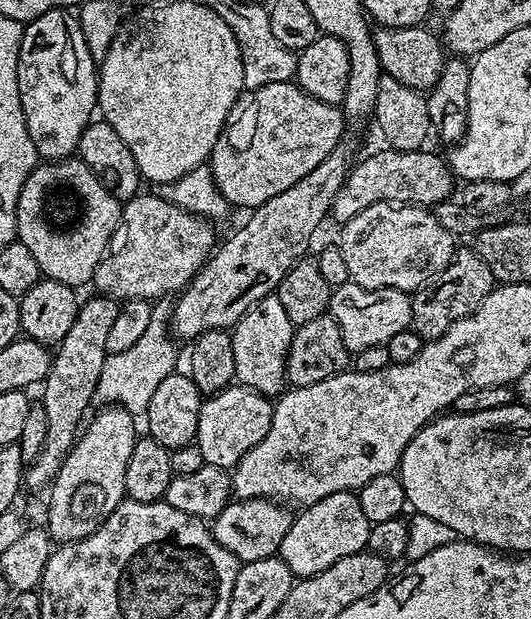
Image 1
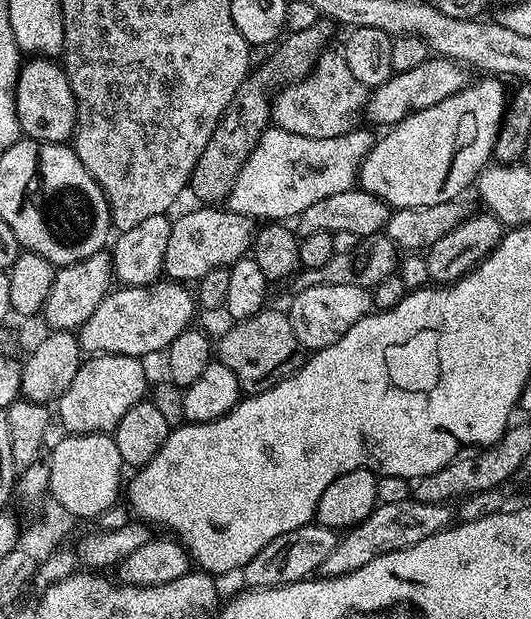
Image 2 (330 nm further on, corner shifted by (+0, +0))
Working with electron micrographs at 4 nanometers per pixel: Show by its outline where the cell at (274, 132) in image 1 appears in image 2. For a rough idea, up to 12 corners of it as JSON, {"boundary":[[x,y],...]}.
{"boundary":[[429,58],[371,89],[367,123],[391,126],[470,82]]}

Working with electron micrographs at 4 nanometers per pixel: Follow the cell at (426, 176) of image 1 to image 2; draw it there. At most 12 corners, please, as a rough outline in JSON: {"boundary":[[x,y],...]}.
{"boundary":[[224,206],[172,220],[163,271],[198,282],[249,255],[251,215]]}

